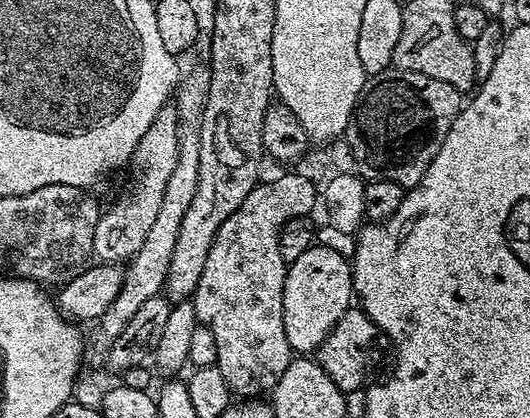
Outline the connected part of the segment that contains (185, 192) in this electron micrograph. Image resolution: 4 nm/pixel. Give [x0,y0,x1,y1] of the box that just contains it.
[94,139,200,346]

